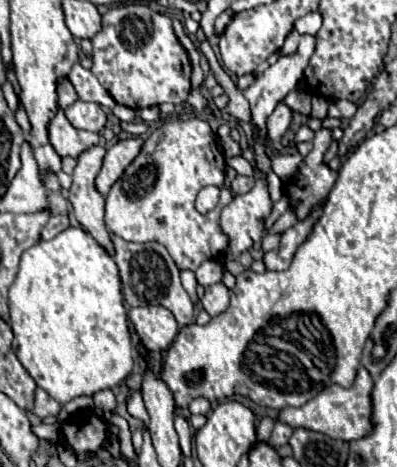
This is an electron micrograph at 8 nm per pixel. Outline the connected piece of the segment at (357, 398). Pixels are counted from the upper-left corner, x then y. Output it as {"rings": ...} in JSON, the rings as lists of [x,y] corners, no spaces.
{"rings":[[[365,368],[357,370],[355,382],[349,388],[343,388],[339,384],[331,384],[329,388],[321,390],[315,398],[311,398],[301,408],[283,408],[279,410],[277,420],[291,426],[291,428],[307,428],[313,432],[321,432],[333,440],[359,440],[361,436],[369,434],[369,416],[371,416],[371,388],[373,380]]]}

